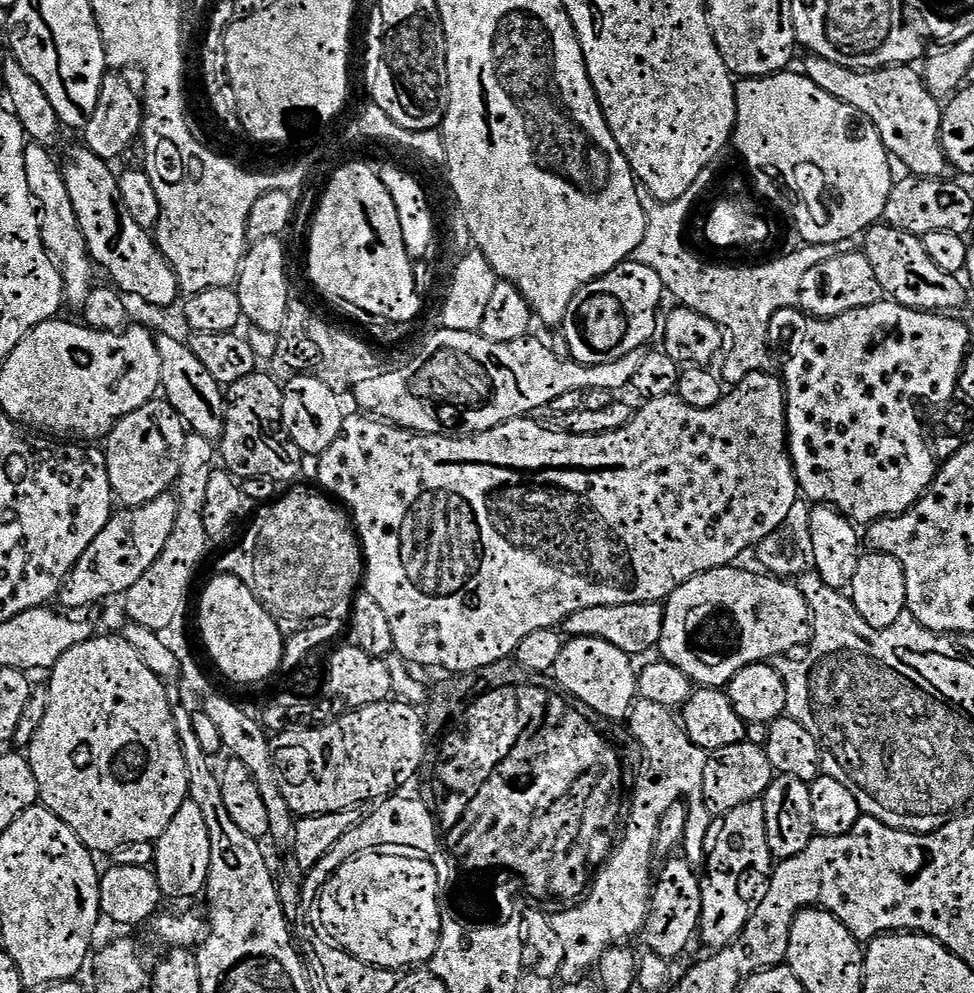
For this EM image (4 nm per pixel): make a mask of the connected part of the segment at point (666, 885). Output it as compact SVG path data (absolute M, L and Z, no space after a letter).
M669 859L664 870L653 885L652 900L646 923L640 935L641 945L660 957L674 960L697 935L701 916L701 890L703 888L699 873L684 860Z

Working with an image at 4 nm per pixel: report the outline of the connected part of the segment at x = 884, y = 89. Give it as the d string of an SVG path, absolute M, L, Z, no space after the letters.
M808 54L805 57L804 68L802 67L803 75L808 76L810 82L814 82L814 86L831 89L839 100L854 105L876 127L889 153L897 161L900 159L908 167L907 171L911 175L933 178L940 178L945 175L946 157L940 145L942 104L937 97L932 95L923 75L919 71L915 72L917 70L915 67L893 66L875 70L845 70L842 66L838 66L838 62L830 62L821 56Z

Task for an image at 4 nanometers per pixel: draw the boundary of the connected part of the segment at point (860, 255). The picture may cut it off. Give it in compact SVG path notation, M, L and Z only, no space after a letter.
M856 250L844 252L841 256L832 256L829 260L817 259L812 268L804 272L799 307L813 318L827 318L841 316L862 306L870 306L881 300L884 295L884 287L874 275L874 266L870 266L863 251Z

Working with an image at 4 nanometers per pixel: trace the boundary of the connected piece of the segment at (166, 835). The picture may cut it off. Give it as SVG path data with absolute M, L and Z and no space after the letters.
M184 800L178 814L170 818L170 826L155 841L154 871L161 897L188 900L205 891L210 874L210 830L202 818L202 810L193 800Z

